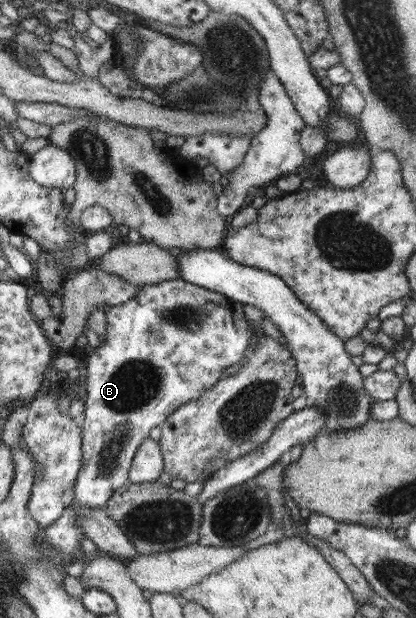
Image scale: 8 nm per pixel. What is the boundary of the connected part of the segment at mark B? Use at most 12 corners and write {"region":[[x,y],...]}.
{"region":[[182,279],[110,306],[86,365],[82,465],[42,547],[129,482],[152,428],[260,332]]}

